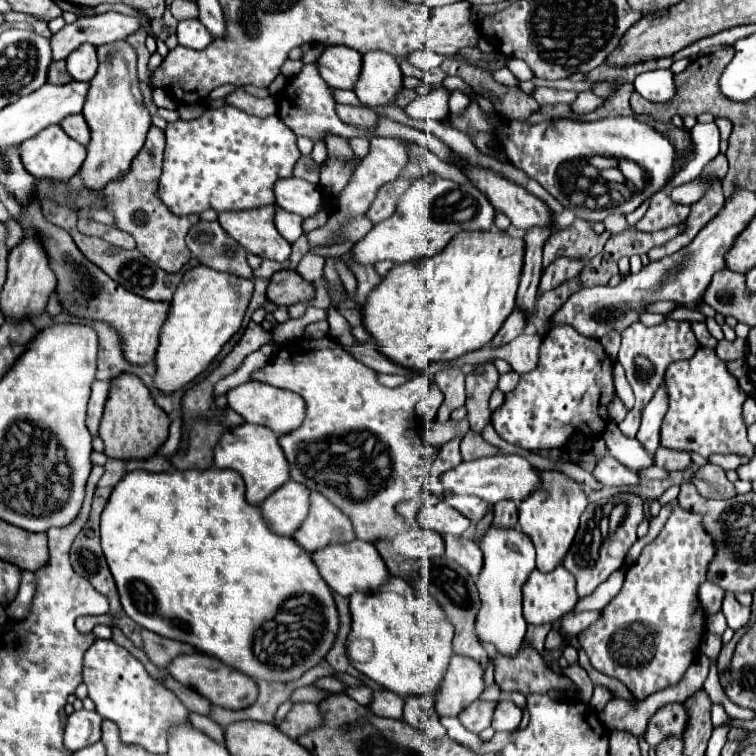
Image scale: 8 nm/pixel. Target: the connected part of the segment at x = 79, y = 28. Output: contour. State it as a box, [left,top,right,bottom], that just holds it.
[51,12,139,60]

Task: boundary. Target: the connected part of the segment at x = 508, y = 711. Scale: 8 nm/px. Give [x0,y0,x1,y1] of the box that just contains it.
[493,700,521,730]

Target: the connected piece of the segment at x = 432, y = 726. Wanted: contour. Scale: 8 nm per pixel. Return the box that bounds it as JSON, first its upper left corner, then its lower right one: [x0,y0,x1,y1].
[403,696,445,738]

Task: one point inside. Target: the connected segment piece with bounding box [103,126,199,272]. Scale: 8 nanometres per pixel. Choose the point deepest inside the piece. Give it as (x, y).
(160, 235)

